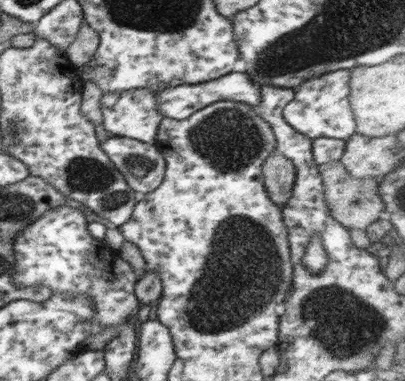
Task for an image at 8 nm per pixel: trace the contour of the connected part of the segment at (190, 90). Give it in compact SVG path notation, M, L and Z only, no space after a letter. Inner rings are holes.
M232 72L209 82L197 85L187 84L160 90L157 94L157 108L159 108L159 113L163 114L165 118L185 120L193 115L193 113L222 100L250 104L257 109L259 103L261 103L260 86L253 84L247 74Z

